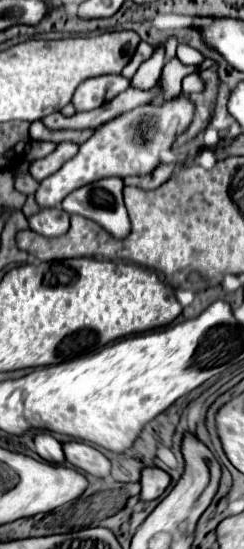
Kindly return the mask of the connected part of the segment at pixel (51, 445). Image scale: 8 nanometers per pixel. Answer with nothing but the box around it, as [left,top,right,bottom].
[35,434,65,464]

